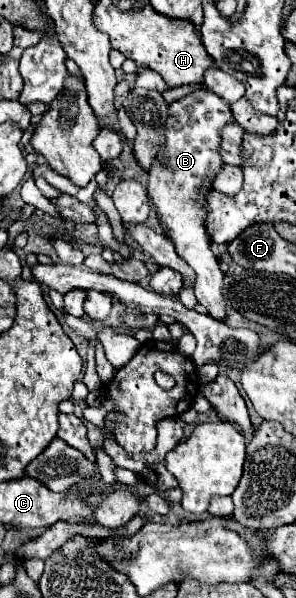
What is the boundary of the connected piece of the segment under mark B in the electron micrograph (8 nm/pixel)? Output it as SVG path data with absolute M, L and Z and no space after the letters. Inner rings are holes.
M209 89L195 91L181 101L169 105L167 119L167 143L161 149L161 155L153 163L147 179L149 197L155 205L157 217L169 229L169 239L175 243L177 255L185 259L197 273L195 297L207 309L207 313L217 319L227 319L227 309L223 301L223 273L219 269L217 257L209 249L209 235L205 231L205 199L211 187L205 187L205 179L215 179L215 173L223 167L219 155L219 131L225 123L233 121L229 103L219 95L213 95Z

